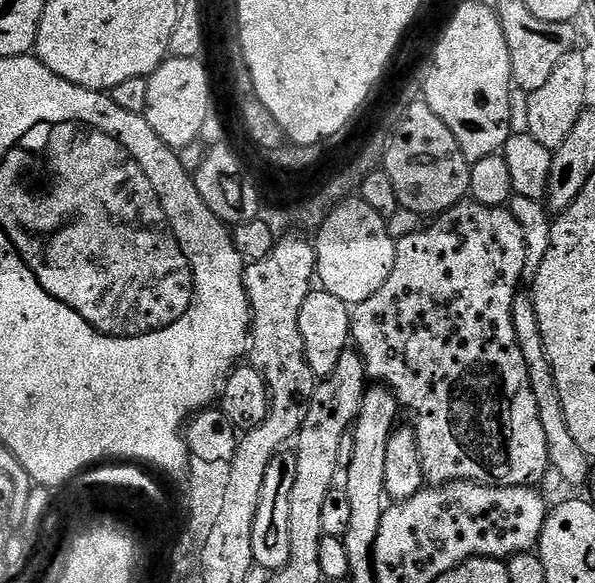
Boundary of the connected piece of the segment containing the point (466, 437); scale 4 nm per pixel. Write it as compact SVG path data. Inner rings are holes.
M463 200L457 206L437 215L427 230L406 234L396 242L396 264L392 276L384 280L384 288L360 305L353 307L350 316L350 336L358 355L366 365L367 379L388 386L398 397L398 405L410 413L409 425L414 431L420 452L420 464L431 486L446 482L477 482L487 486L534 486L545 479L551 469L548 456L548 440L544 440L544 428L540 425L540 408L536 396L532 396L532 384L528 380L528 368L524 364L524 352L516 340L516 328L512 324L514 299L519 297L521 273L525 264L524 229L513 218L509 209L500 206L485 206L473 200Z

